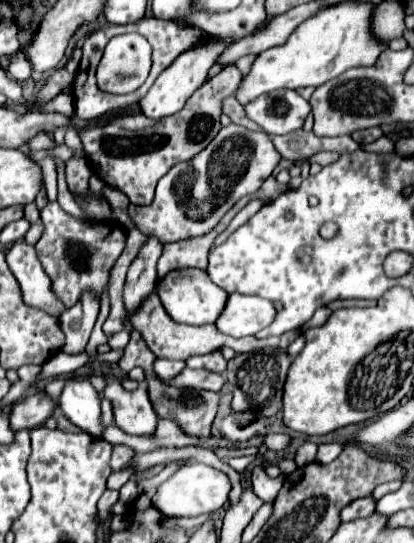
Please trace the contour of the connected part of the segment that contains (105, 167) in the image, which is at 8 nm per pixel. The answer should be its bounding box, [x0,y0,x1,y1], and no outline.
[77,64,243,204]

